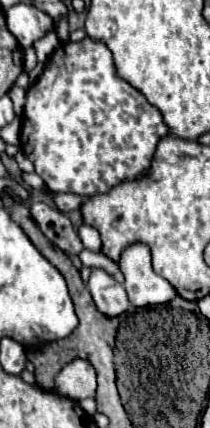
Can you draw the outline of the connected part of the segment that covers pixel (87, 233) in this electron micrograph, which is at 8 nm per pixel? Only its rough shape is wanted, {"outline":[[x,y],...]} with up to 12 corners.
{"outline":[[83,224],[79,230],[81,242],[87,250],[100,252],[99,232]]}

